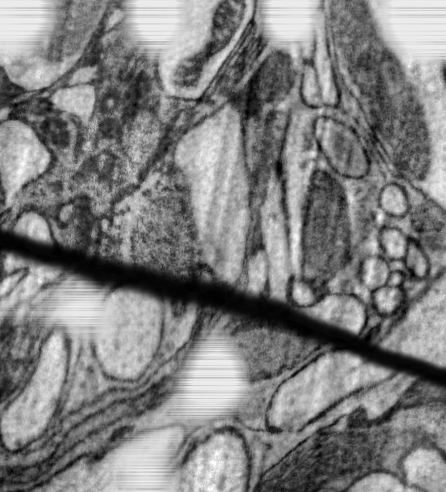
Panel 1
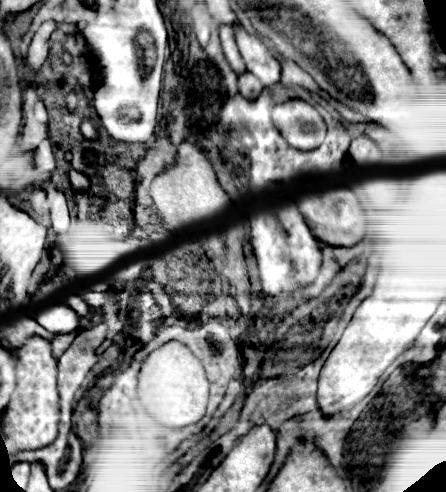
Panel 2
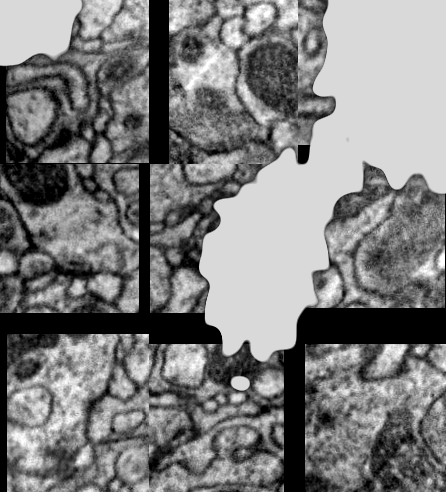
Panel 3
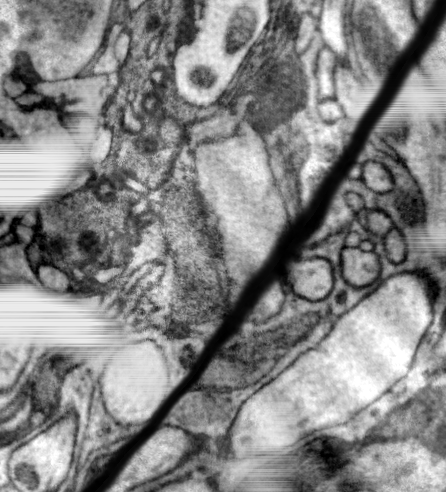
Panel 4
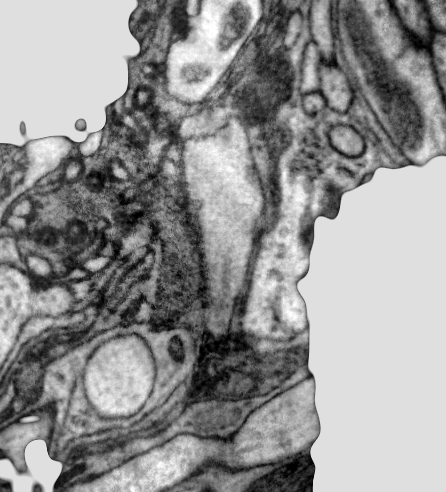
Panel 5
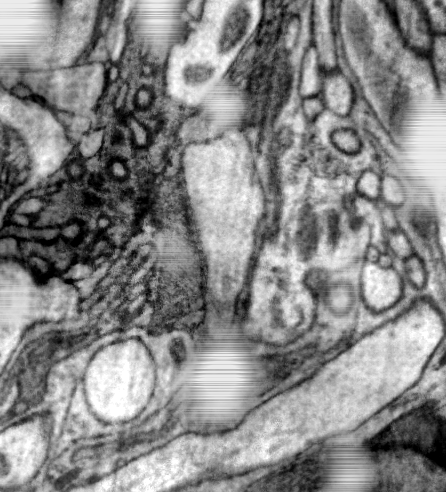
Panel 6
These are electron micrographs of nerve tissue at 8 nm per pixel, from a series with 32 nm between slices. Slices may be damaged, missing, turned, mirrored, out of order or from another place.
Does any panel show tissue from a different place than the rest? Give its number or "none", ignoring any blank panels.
3

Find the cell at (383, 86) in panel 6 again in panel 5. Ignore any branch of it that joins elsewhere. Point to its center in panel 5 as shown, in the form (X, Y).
(397, 76)

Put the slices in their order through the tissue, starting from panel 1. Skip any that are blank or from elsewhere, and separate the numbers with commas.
1, 2, 4, 5, 6

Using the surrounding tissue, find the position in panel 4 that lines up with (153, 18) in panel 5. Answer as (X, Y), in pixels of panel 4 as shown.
(160, 23)

